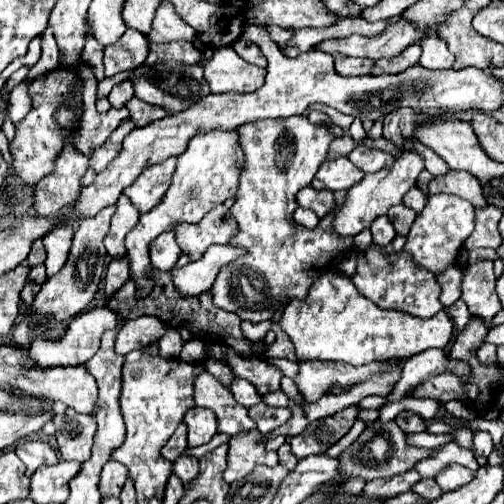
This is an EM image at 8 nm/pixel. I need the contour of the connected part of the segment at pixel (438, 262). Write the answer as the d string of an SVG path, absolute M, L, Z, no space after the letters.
M428 195L426 207L418 213L402 253L408 253L414 263L432 275L444 273L448 267L458 263L458 255L464 247L464 241L472 235L474 231L474 207L456 197L456 195Z

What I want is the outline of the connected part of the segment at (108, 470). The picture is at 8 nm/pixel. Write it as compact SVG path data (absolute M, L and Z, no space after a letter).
M108 461L100 473L100 483L98 483L100 495L102 497L118 497L126 477L128 477L128 469L124 469L124 465L120 465L118 461Z

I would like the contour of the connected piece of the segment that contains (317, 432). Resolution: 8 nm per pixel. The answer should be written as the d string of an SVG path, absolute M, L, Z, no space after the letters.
M348 407L340 413L310 423L300 435L290 439L292 453L298 459L326 453L336 441L340 441L350 431L350 427L356 421L356 413L356 407Z

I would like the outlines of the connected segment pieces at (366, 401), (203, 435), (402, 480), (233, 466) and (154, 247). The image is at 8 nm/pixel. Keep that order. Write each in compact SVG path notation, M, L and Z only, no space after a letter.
M368 396L362 399L356 406L362 409L377 409L379 410L387 403L385 397L381 396Z
M192 407L184 413L182 423L188 427L188 447L204 445L216 433L216 417L210 409Z
M410 469L406 473L390 477L390 479L372 479L366 483L364 491L372 497L394 497L404 491L410 491L418 481L422 481L420 473Z
M258 429L234 435L228 441L228 447L230 447L228 469L224 471L226 483L234 483L234 481L246 477L258 465L274 467L278 463L278 453L268 451L264 447L264 435Z
M166 231L166 233L158 235L150 243L150 259L152 259L152 265L156 269L172 269L174 263L178 261L178 257L180 257L180 253L182 251L180 251L172 231Z

